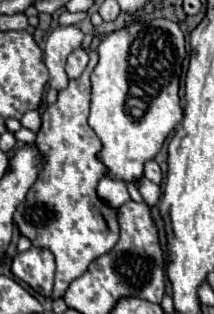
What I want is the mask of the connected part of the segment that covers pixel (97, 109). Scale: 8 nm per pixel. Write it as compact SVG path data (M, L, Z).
M153 19L153 21L139 21L125 29L105 35L97 51L99 63L91 75L93 95L89 115L89 127L97 133L101 141L101 151L97 153L97 157L107 169L107 177L115 181L133 183L135 187L139 187L143 179L143 165L149 159L155 159L167 135L183 119L183 109L179 103L179 75L181 63L185 59L185 39L179 29L179 23L169 19Z

